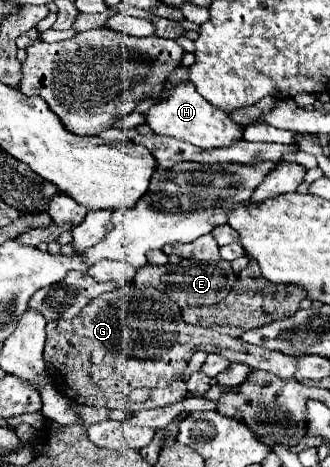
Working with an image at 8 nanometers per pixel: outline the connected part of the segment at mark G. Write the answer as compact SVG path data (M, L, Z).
M119 289L103 293L73 319L47 323L45 365L59 393L75 403L125 409L127 397L135 389L147 389L151 395L145 409L175 403L186 395L186 383L181 379L191 355L199 349L221 353L229 361L245 363L253 369L275 373L277 377L293 377L295 357L247 345L241 339L221 335L215 329L189 325L181 317L181 309L159 289Z

